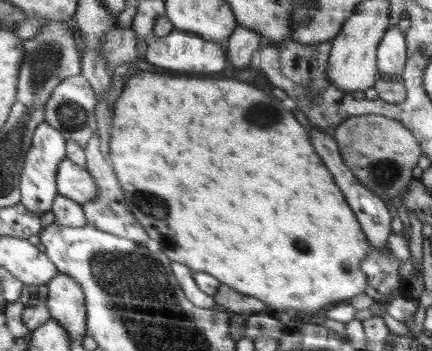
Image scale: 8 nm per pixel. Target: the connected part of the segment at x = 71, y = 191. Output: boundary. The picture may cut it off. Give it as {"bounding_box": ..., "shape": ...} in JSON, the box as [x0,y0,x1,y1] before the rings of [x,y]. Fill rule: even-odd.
{"bounding_box":[57,158,100,205],"shape":[[[66,158],[59,165],[57,174],[58,195],[69,197],[82,205],[100,195],[94,177],[85,168]]]}

